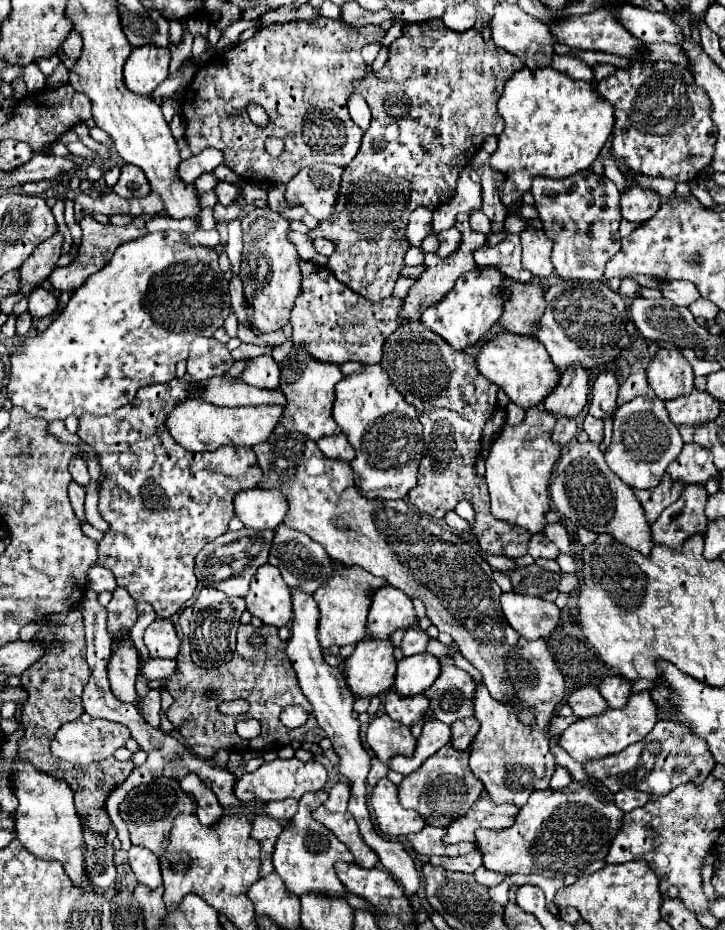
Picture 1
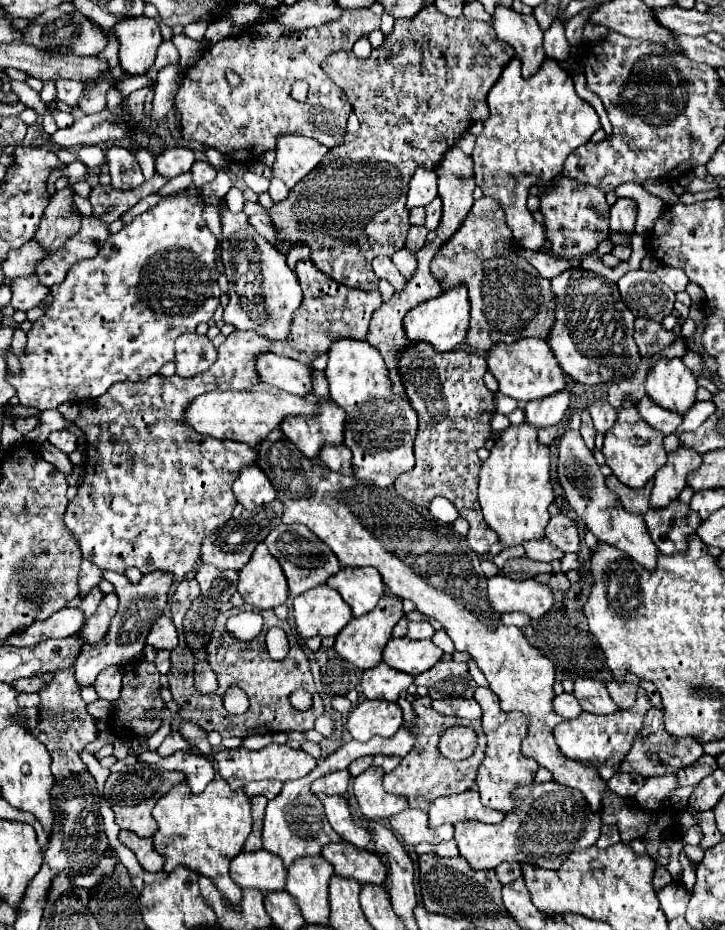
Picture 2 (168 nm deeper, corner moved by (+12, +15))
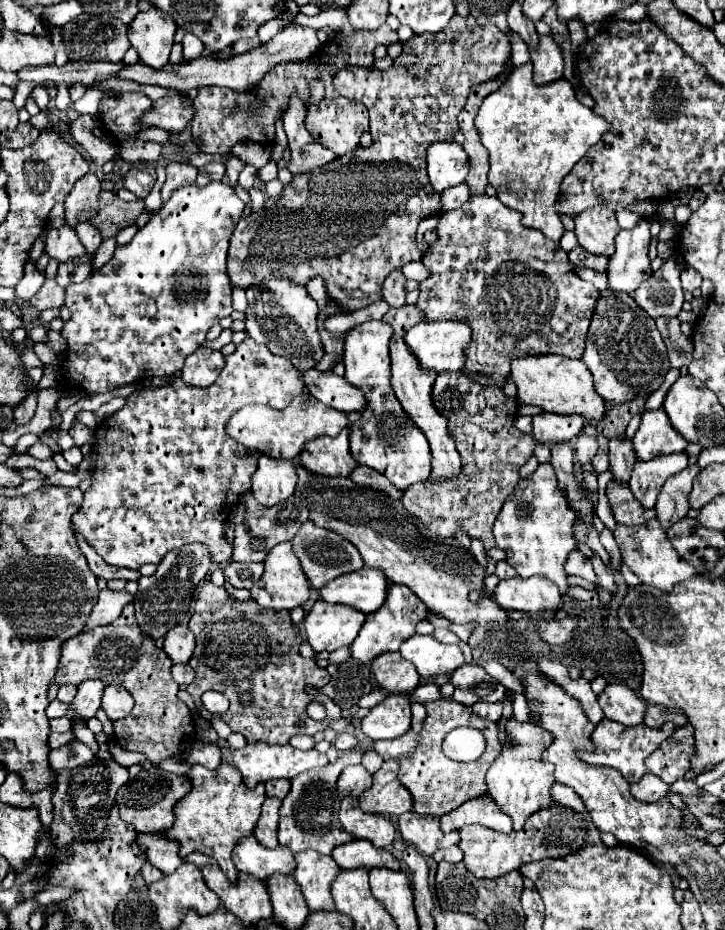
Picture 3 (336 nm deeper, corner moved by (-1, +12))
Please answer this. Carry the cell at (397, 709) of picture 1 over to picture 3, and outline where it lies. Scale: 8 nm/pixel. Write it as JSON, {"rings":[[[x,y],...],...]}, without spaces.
{"rings":[[[384,653],[372,659],[372,673],[378,685],[388,693],[410,693],[420,683],[416,667],[402,659],[400,653]]]}

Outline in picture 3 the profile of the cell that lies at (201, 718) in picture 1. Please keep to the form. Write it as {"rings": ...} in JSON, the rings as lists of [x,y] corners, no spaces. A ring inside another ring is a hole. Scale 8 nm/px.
{"rings":[[[206,581],[198,593],[194,607],[202,607],[198,611],[196,623],[196,649],[190,659],[190,667],[196,673],[192,685],[186,691],[192,695],[200,715],[204,719],[212,719],[204,709],[200,697],[204,691],[220,691],[228,697],[230,709],[222,715],[222,719],[246,737],[248,743],[266,741],[270,745],[286,745],[294,735],[316,735],[324,731],[328,721],[336,721],[342,717],[340,707],[326,697],[306,695],[304,687],[324,687],[330,681],[326,669],[318,667],[316,661],[304,659],[298,653],[298,637],[292,631],[292,621],[288,611],[276,611],[260,607],[254,599],[234,601],[224,587],[216,587],[212,581]],[[248,691],[252,695],[250,705],[242,705],[240,693]],[[316,701],[326,707],[326,719],[314,721],[306,713],[306,707]],[[296,721],[304,721],[306,727],[298,729]]]}

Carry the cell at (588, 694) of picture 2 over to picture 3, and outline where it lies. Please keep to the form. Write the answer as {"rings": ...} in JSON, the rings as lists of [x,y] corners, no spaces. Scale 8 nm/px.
{"rings":[[[608,685],[604,689],[604,693],[598,697],[598,703],[600,703],[606,719],[618,721],[628,727],[636,727],[636,725],[644,723],[646,705],[626,685]]]}

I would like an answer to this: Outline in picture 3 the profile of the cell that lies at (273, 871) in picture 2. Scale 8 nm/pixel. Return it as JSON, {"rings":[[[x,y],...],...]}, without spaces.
{"rings":[[[254,835],[242,837],[236,843],[232,851],[232,861],[238,871],[250,873],[262,881],[266,881],[274,873],[292,875],[292,871],[296,869],[294,855],[292,851],[288,851],[288,847],[278,845],[276,849],[268,849],[258,843]]]}

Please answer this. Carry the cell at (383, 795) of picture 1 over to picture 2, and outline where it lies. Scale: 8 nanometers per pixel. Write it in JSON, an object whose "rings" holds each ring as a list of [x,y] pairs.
{"rings":[[[377,766],[367,768],[355,778],[353,794],[361,814],[367,820],[385,820],[393,814],[399,814],[407,808],[407,800],[395,794],[387,794],[381,786],[383,770]]]}

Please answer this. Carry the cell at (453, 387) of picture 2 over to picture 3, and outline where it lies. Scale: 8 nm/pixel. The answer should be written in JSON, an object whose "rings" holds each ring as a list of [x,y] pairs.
{"rings":[[[464,371],[438,375],[434,391],[432,391],[432,399],[434,399],[436,409],[442,411],[444,417],[448,419],[450,435],[456,441],[456,447],[462,455],[464,469],[452,483],[432,483],[428,479],[424,483],[412,485],[408,491],[404,491],[402,503],[406,511],[412,517],[416,517],[420,523],[424,523],[432,535],[444,539],[444,537],[454,537],[458,531],[464,531],[470,539],[480,539],[484,543],[484,549],[492,549],[494,547],[494,539],[492,539],[494,521],[502,509],[504,499],[518,485],[518,479],[520,479],[518,471],[534,455],[536,443],[532,443],[532,437],[528,433],[522,433],[514,427],[516,407],[518,407],[516,399],[506,397],[502,389],[498,387],[482,387],[480,383],[472,383]]]}

